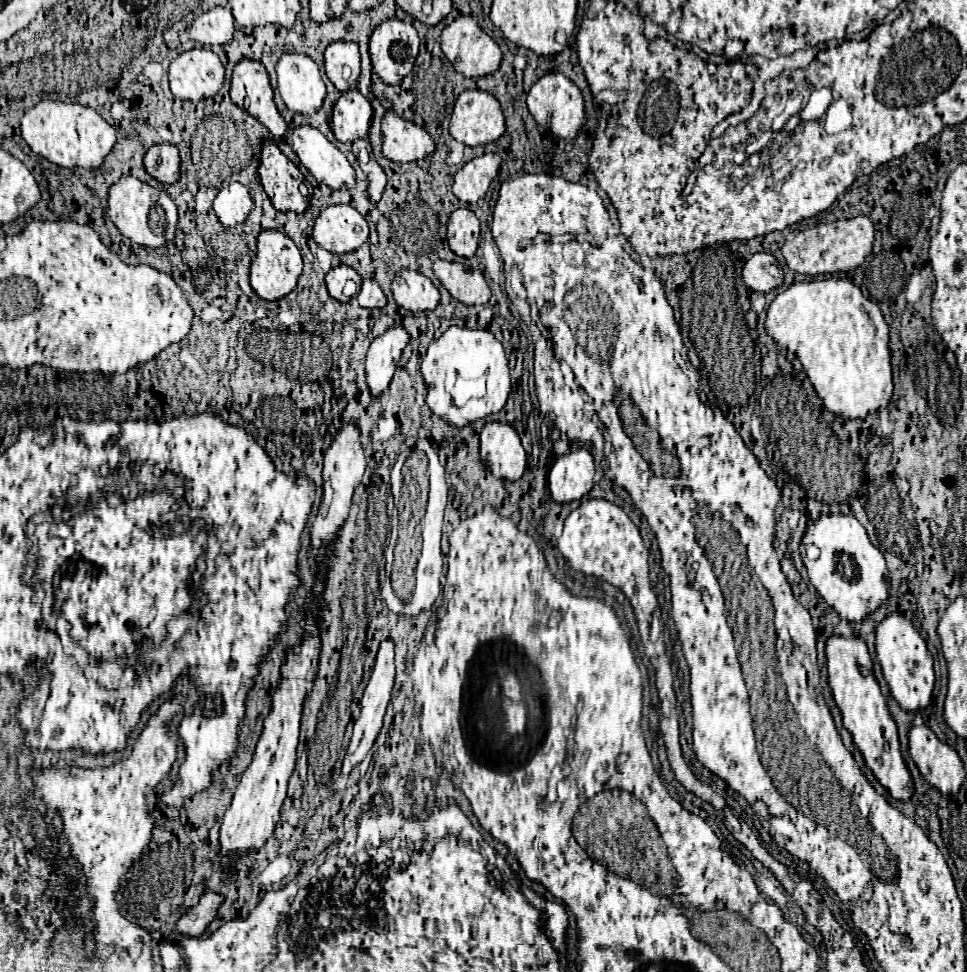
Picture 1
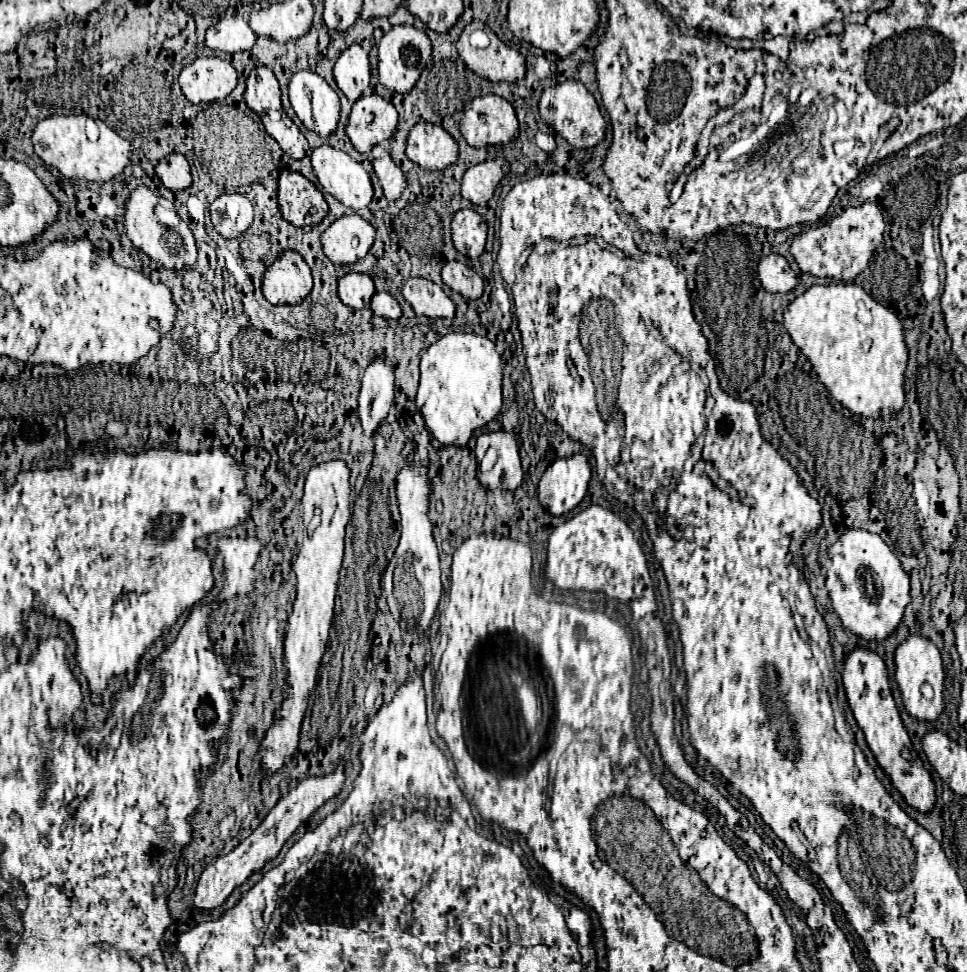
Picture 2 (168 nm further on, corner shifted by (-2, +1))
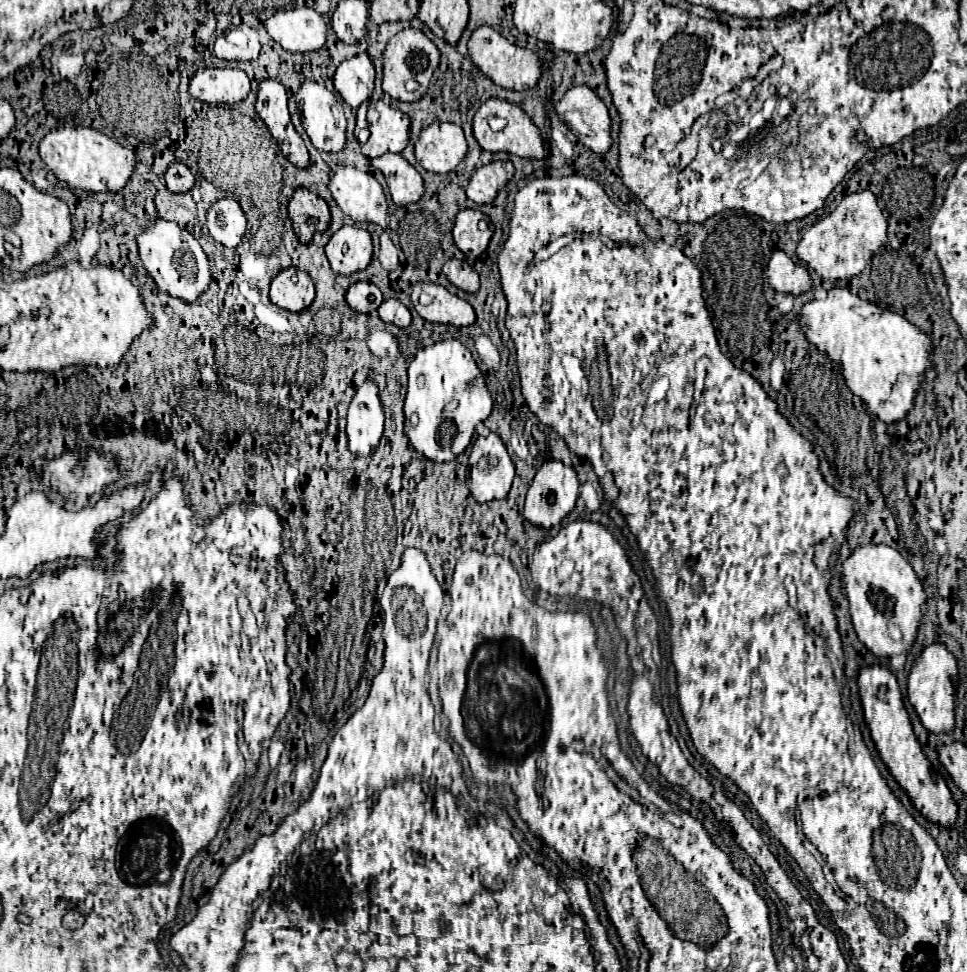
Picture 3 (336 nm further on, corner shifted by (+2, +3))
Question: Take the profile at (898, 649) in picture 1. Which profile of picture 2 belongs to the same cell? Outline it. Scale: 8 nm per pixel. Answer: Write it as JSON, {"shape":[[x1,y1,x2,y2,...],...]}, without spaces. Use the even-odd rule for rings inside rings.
{"shape":[[908,635,902,643,898,643,898,647,894,651,894,665,896,665,894,677,896,677,898,689,902,693,902,701,904,701,906,711,920,721,934,721,944,707,944,701,942,701,944,669,942,669,942,657,940,657,940,651,936,649,936,645,922,635],[922,683,930,683,934,689,934,697,930,701,924,699,920,693]]}

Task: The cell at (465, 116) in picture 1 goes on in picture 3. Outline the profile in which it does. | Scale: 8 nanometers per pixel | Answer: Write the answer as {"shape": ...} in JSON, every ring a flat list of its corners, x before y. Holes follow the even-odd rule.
{"shape":[[488,99,478,109,478,113,474,115,472,127,474,127,474,137,478,139,480,147,486,149,486,151,504,151,504,153,510,153,510,155,526,157,526,159,546,159,546,157,550,157,550,147,544,145,542,135,540,135,540,129,532,123,532,119,518,105,508,103,504,99],[490,115,504,117,508,121,506,129,504,131,498,131,498,133,492,133,492,129,488,127,488,117]]}

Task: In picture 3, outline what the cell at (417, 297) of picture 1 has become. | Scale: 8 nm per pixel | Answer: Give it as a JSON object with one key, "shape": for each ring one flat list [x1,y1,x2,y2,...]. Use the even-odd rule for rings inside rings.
{"shape":[[416,283,412,289,412,303,418,315,430,323,466,327,476,321,470,303,436,283]]}

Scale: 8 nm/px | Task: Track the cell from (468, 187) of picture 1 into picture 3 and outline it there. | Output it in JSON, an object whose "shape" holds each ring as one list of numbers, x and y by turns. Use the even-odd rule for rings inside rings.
{"shape":[[492,161,472,175,466,195,472,199,476,205,486,205,492,203,498,195,500,189,506,187,506,183,514,177,514,165,512,161]]}

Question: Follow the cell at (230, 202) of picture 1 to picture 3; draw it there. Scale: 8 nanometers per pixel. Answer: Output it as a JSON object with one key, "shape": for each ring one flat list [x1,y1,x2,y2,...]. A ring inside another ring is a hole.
{"shape":[[234,199,216,201,206,215,206,225,208,225,214,241,222,243,224,247,240,245,240,241,246,233,244,211]]}

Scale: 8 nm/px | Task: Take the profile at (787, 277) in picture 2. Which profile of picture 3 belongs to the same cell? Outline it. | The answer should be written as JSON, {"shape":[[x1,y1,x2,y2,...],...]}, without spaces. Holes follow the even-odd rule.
{"shape":[[774,251,768,269,766,269,768,283,778,293,802,295,812,289,812,279,806,267,796,265,784,251]]}

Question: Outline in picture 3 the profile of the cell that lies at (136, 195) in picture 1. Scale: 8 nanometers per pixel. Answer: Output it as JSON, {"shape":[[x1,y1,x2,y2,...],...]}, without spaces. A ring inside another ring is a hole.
{"shape":[[158,219,138,237,138,249,144,269,152,275,156,287,170,297,176,297,184,303,194,303,208,289,212,281,208,257,200,243,188,231,180,229,178,223]]}

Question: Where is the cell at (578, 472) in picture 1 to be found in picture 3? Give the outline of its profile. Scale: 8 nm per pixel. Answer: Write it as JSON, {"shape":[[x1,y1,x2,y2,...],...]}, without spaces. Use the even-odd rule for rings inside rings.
{"shape":[[546,461,538,473,534,475,534,481,532,485,528,487,528,493,526,493,526,503,524,503,524,511,522,511,522,517,526,521,530,521,532,525,536,527,542,527,542,529,552,529,556,525,560,525,560,521,574,509,576,505,576,499,578,499,578,477,576,477,576,471,560,461]]}

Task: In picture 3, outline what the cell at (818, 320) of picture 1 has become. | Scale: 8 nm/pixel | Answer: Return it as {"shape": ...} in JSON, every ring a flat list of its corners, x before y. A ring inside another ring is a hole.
{"shape":[[832,287,826,299,814,299,800,311,806,339,836,361,850,391,862,397,884,423,902,421,914,407,924,373,932,367,932,337,904,317,862,301,844,287]]}

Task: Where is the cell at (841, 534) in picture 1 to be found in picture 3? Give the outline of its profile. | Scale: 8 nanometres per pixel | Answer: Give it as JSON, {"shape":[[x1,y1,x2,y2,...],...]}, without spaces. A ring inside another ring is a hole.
{"shape":[[864,545,858,547,842,565,844,575,844,591,850,601,850,615,856,629,858,639,876,655,876,657,892,657,898,653,908,653,916,643,918,629,922,625,922,607,926,603,926,593,916,577,910,563,892,547,888,545]]}

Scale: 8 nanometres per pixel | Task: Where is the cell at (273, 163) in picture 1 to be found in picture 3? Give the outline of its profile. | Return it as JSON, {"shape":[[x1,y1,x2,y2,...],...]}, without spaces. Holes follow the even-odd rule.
{"shape":[[304,187,292,195,288,213,300,243,310,243,314,233,322,233,330,225,330,209,326,201]]}

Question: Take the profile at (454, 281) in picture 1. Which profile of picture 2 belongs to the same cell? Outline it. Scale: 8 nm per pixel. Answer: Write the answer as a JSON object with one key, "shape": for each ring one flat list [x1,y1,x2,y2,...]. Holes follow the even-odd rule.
{"shape":[[448,261,442,267,442,281,448,285,452,291,460,293,462,297,474,301,480,299,484,293,484,279,478,275,474,269,470,269,464,263,458,261]]}

